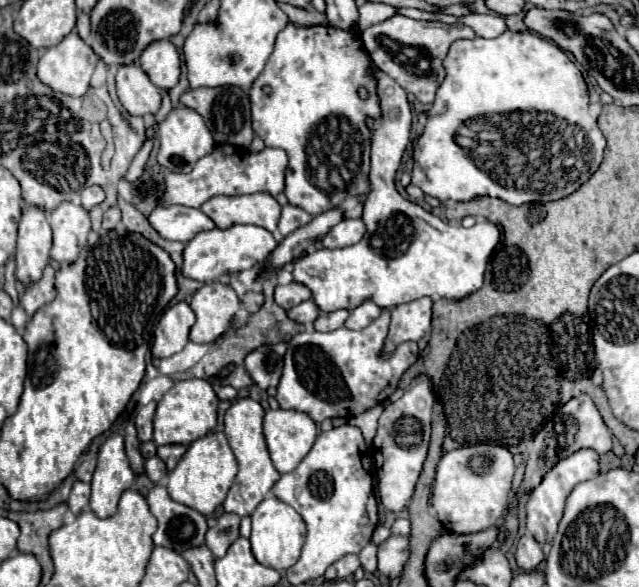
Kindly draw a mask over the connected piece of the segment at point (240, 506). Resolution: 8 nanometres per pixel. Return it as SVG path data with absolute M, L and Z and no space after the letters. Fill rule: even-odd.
M242 398L232 402L232 406L226 410L224 416L224 434L230 442L230 448L238 460L238 476L222 504L224 512L234 512L238 516L250 516L256 506L264 500L264 496L272 490L272 486L276 484L276 480L280 478L280 472L274 468L264 436L262 436L262 418L264 418L264 408L252 400L252 398Z

